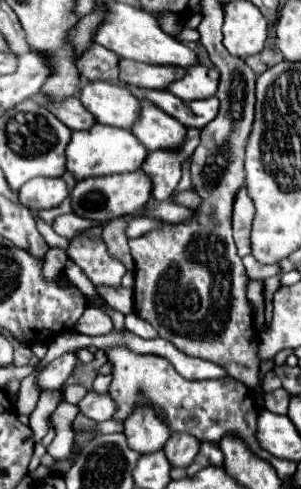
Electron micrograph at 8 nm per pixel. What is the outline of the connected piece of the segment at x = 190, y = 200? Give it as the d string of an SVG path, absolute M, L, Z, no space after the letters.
M188 190L188 192L178 192L176 198L174 198L176 204L182 204L182 206L188 206L188 208L198 208L198 204L202 202L202 198L198 198L198 194L194 190Z

